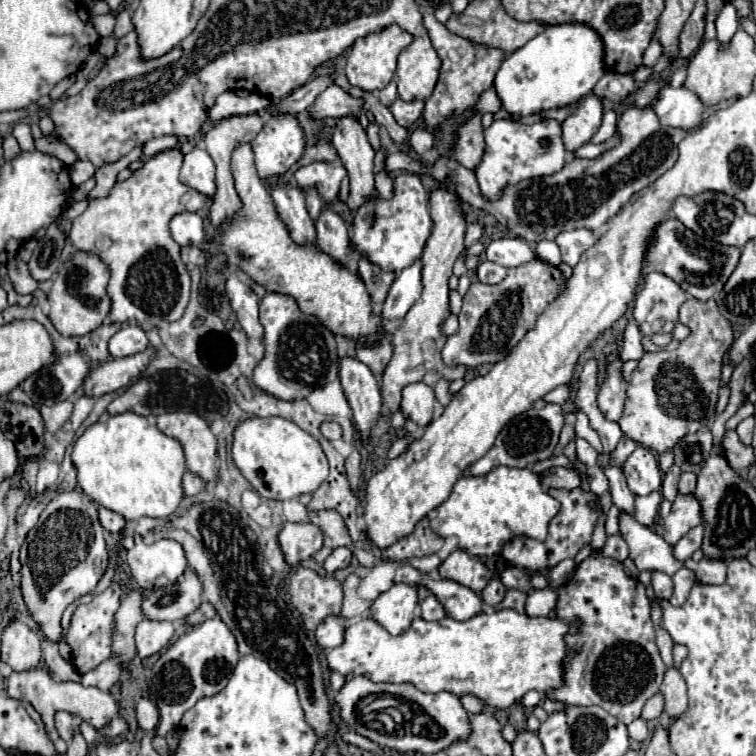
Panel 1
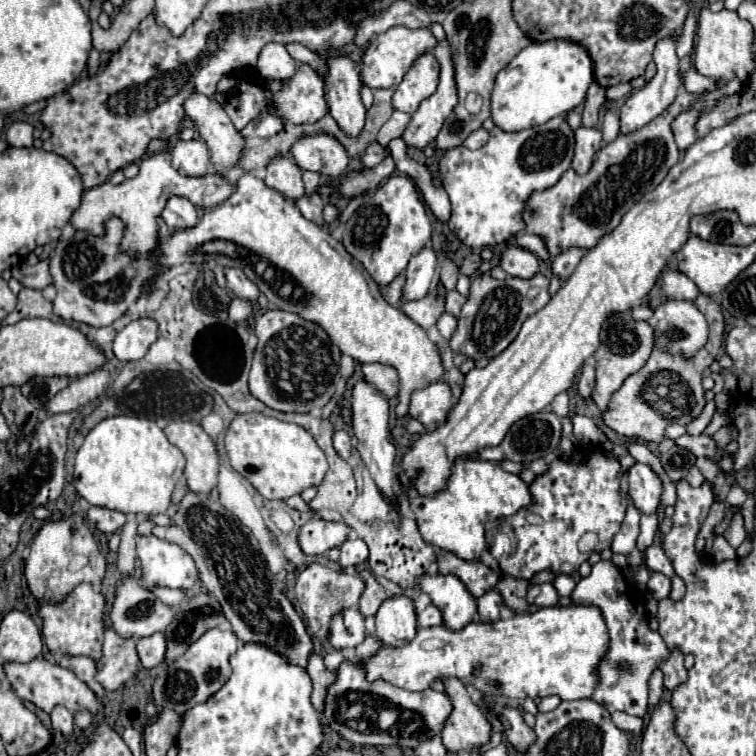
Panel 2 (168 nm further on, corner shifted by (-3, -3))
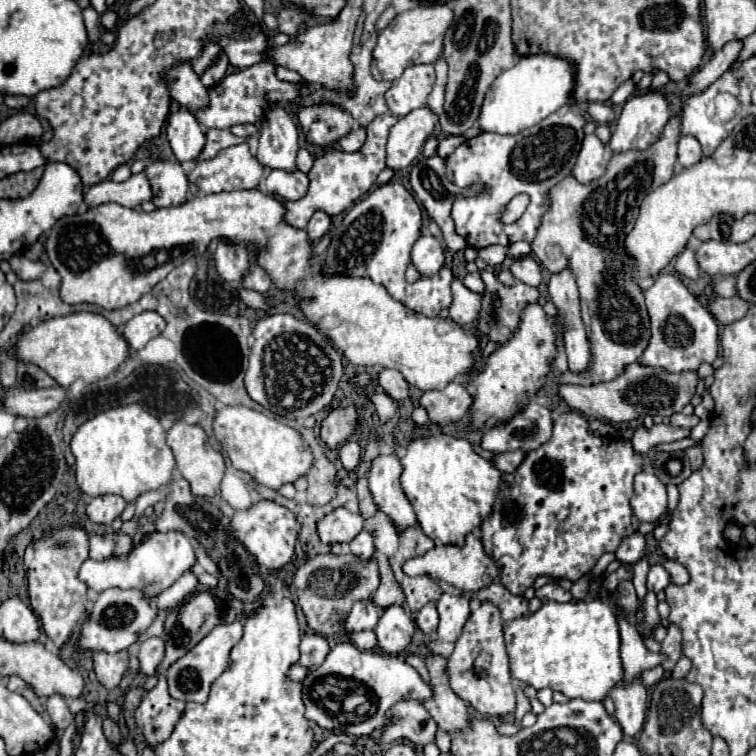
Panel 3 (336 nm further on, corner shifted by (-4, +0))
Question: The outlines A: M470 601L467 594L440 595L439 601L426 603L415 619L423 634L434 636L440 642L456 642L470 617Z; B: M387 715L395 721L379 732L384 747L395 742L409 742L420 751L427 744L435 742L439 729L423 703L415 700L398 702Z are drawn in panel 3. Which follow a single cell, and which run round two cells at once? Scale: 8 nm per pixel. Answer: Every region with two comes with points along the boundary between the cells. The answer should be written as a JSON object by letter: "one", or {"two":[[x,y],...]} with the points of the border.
{"A":{"two":[[435,602],[438,615],[435,633]]},"B":"one"}

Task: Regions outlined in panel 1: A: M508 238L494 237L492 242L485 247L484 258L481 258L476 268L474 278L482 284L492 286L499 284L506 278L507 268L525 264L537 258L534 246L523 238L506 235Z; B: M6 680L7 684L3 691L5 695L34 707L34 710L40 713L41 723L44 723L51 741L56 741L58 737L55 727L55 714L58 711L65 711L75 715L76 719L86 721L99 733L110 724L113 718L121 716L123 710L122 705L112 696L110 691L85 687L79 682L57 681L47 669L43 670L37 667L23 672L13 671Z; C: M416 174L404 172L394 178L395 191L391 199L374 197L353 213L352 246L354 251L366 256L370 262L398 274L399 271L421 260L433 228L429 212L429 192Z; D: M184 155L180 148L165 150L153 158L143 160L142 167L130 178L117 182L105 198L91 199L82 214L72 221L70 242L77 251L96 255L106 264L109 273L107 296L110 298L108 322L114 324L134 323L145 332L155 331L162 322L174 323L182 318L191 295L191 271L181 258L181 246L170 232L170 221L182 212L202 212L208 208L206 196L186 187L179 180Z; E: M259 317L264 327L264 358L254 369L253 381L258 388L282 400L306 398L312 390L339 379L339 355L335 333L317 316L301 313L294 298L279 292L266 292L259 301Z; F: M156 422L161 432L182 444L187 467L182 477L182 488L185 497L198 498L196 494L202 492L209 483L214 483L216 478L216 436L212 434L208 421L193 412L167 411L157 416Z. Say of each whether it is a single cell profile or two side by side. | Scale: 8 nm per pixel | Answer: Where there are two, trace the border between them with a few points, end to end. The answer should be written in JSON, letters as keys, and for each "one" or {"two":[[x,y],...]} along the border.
{"A":{"two":[[484,258],[495,261],[506,269]]},"B":"one","C":"one","D":"one","E":"one","F":{"two":[[187,471],[193,471],[209,482]]}}

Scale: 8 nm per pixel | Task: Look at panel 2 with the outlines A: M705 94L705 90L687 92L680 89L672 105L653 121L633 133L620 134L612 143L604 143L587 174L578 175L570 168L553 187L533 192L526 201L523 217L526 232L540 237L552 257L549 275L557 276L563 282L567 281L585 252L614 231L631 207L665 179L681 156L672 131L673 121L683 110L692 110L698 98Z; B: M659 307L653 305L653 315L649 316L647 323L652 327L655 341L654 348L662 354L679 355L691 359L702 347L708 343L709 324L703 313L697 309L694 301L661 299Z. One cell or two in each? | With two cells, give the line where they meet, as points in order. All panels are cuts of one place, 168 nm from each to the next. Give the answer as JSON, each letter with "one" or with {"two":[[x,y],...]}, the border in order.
{"A":{"two":[[585,251],[581,248],[571,247],[552,258]]},"B":"one"}

